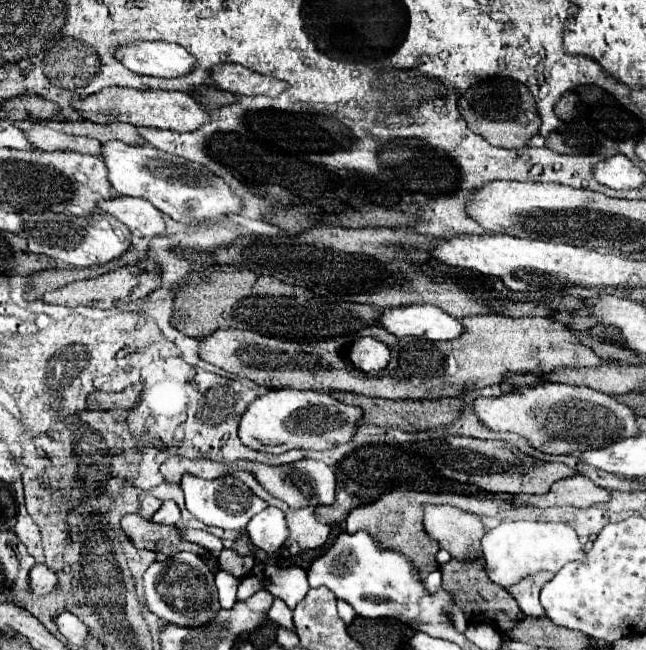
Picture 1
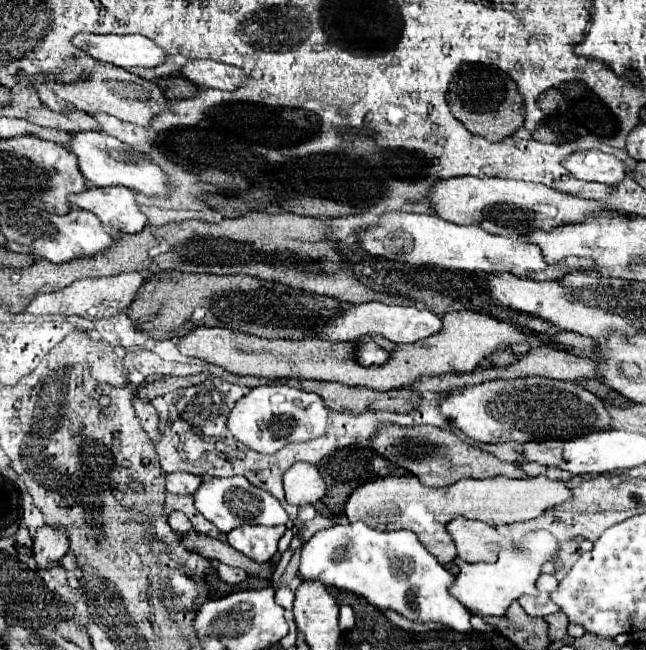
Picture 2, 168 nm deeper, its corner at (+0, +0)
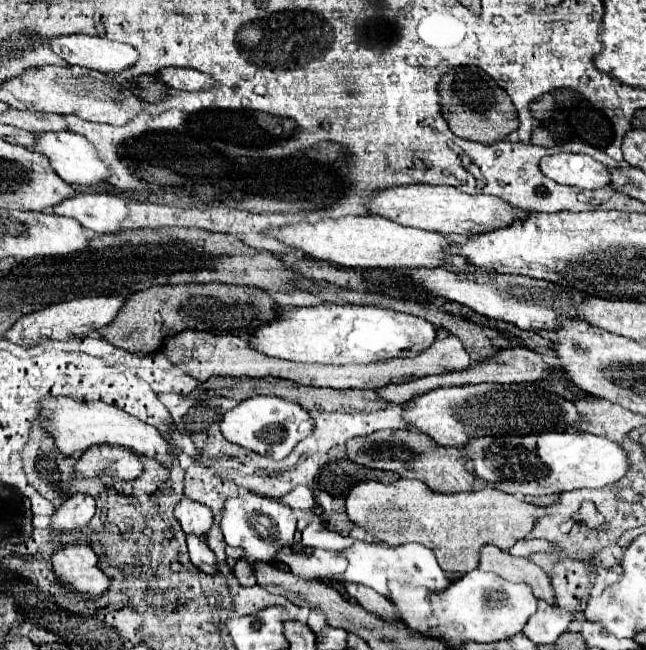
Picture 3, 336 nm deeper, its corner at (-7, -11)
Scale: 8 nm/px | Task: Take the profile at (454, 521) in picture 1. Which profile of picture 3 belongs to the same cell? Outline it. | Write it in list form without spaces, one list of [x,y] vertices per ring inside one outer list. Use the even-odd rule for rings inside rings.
[[[485,546],[481,550],[479,568],[495,572],[509,582],[523,582],[523,584],[531,586],[535,598],[545,600],[549,604],[557,604],[555,590],[551,586],[551,578],[537,564],[529,562],[527,558],[517,558],[495,546]]]

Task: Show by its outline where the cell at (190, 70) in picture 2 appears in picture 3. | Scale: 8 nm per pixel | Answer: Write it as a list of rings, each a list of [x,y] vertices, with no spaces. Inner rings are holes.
[[[163,68],[157,72],[159,80],[175,90],[209,90],[213,80],[193,68]]]

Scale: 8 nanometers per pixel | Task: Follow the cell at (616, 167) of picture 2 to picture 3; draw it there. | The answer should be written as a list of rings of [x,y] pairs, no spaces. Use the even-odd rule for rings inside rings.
[[[557,152],[539,160],[539,170],[557,184],[577,186],[585,190],[609,186],[609,170],[591,156]]]

